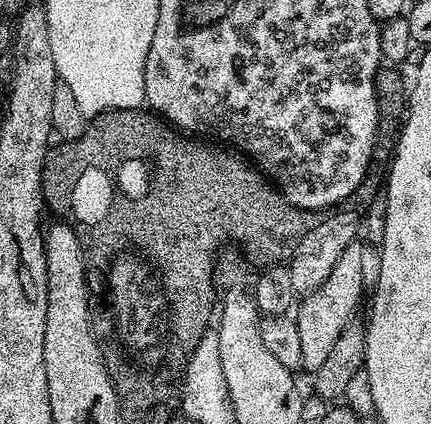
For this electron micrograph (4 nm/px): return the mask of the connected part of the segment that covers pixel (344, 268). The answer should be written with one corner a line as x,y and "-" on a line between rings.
359,242
349,243
349,247
345,247
341,259
337,259
337,267
333,267
329,279
325,279
323,285
306,294
298,302
297,324
301,337
301,359
304,370
314,371
321,367
321,363
325,363
329,351
333,348
333,343
337,343
337,335
341,335
343,328
356,316
355,311
359,307
359,300
362,299
363,294
365,297
360,252

